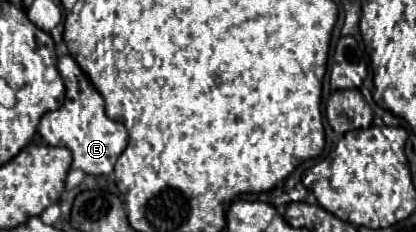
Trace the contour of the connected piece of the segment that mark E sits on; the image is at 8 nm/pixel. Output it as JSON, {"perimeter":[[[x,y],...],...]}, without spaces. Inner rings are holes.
{"perimeter":[[[65,54],[59,58],[59,74],[65,82],[67,88],[67,98],[65,104],[59,110],[43,114],[39,122],[39,134],[49,146],[63,146],[69,148],[73,154],[73,168],[83,170],[85,174],[91,176],[101,176],[101,174],[111,174],[113,166],[119,158],[119,154],[127,146],[127,130],[121,122],[109,120],[105,116],[103,108],[103,98],[91,84],[91,80],[83,74],[79,64],[73,60],[73,56]]]}

